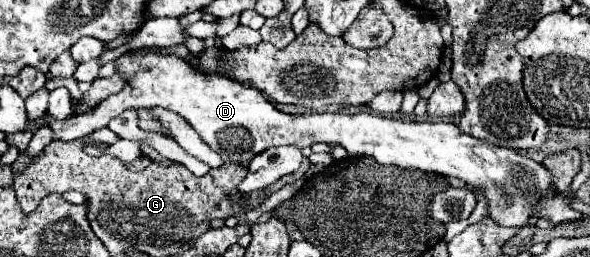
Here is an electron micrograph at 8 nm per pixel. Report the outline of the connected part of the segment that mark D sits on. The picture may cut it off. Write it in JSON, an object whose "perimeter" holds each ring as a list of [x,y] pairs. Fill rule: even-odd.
{"perimeter":[[[148,53],[144,57],[122,57],[118,59],[118,73],[128,77],[130,85],[124,91],[104,99],[94,113],[72,115],[66,121],[50,121],[56,135],[54,139],[80,139],[94,129],[106,127],[110,119],[126,109],[164,107],[182,115],[200,135],[200,139],[222,157],[222,161],[250,161],[264,149],[278,145],[310,147],[316,141],[336,143],[346,147],[348,155],[370,155],[380,165],[398,165],[404,169],[422,169],[458,177],[470,189],[480,191],[488,199],[488,215],[494,217],[498,225],[506,227],[532,225],[536,219],[534,209],[556,193],[554,181],[550,181],[550,169],[546,169],[542,163],[536,163],[514,149],[496,147],[488,141],[470,137],[452,123],[402,121],[372,113],[286,115],[264,99],[254,87],[238,85],[218,75],[204,75],[174,55]]]}

